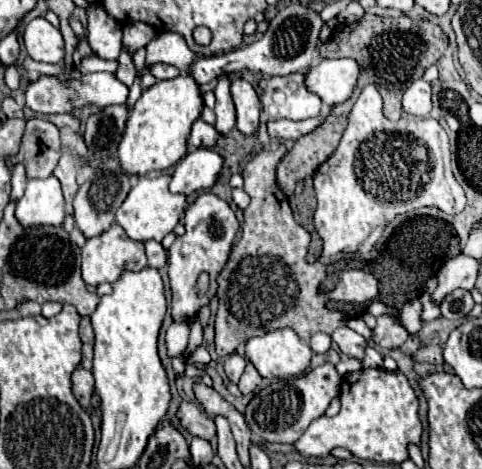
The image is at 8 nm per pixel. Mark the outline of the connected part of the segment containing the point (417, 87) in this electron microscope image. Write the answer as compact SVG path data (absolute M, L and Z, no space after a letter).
M413 80L403 94L403 110L413 116L429 116L431 112L431 84L425 80Z

